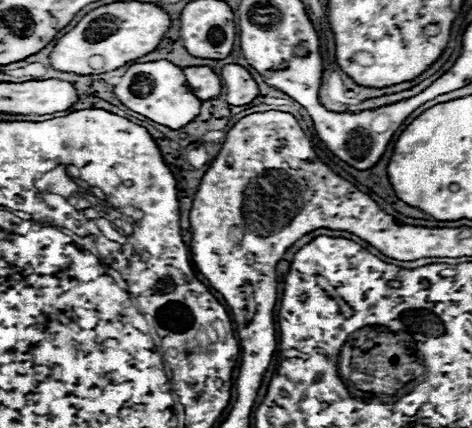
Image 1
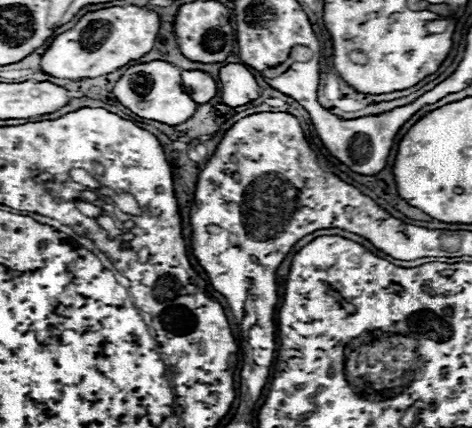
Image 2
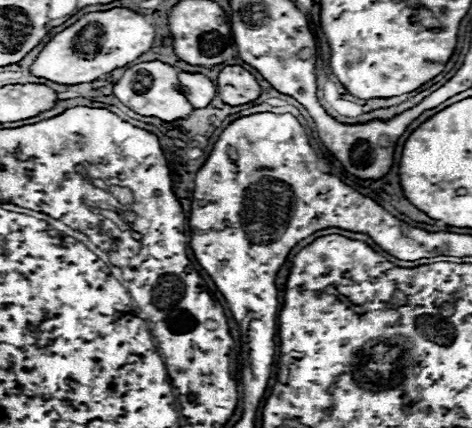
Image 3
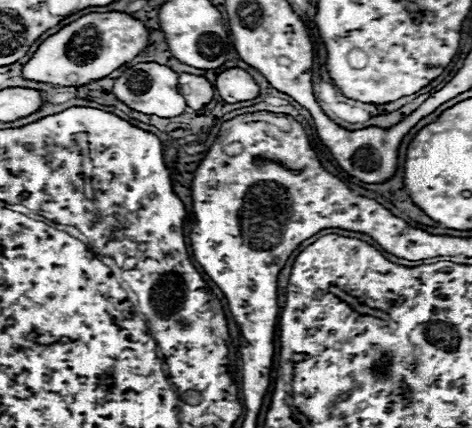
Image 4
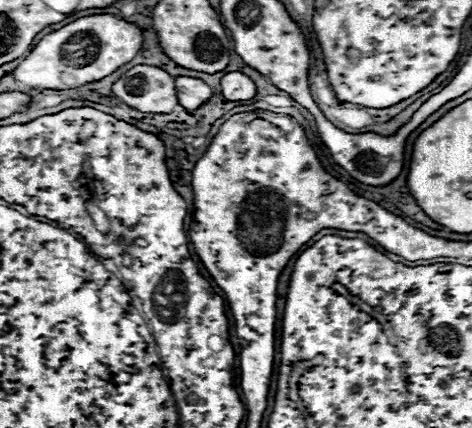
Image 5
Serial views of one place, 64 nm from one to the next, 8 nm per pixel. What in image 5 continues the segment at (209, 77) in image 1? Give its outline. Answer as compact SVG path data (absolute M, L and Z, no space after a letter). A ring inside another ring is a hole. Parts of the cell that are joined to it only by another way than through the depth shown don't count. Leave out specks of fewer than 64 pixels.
M178 76L176 78L176 96L178 96L180 106L184 106L186 110L196 110L204 102L210 100L212 88L206 82L198 80L198 78Z

